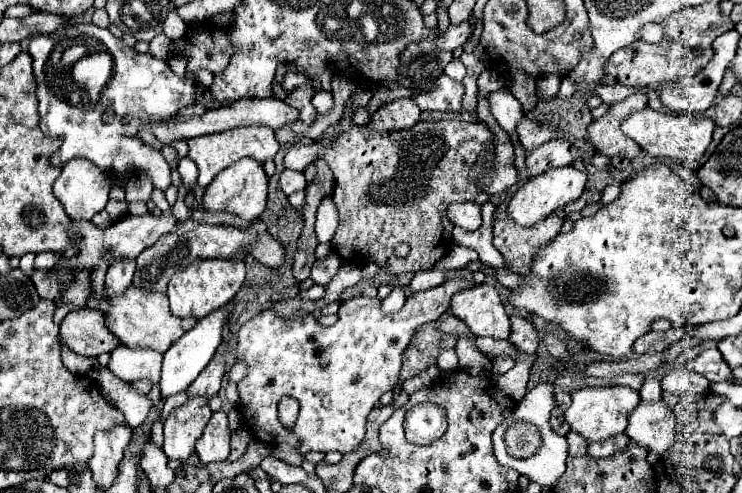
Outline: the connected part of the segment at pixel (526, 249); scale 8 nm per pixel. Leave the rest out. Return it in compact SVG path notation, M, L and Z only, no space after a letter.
M500 211L494 217L494 247L504 255L510 271L526 273L530 271L530 265L534 265L538 249L560 233L560 225L562 217L552 213L538 221L538 225L520 227L506 211Z

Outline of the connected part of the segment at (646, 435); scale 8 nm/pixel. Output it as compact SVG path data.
M662 401L640 403L628 417L626 433L632 441L664 455L674 445L674 413Z

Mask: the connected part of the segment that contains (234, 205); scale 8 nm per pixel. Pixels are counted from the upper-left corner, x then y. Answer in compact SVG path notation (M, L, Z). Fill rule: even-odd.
M240 159L238 163L226 167L226 171L220 171L212 179L210 187L206 187L202 207L212 213L226 211L226 213L238 215L246 221L256 221L262 215L262 211L266 209L266 195L268 195L268 179L266 179L262 165L254 159Z

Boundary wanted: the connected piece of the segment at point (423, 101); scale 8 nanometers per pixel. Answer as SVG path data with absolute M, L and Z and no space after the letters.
M442 73L435 81L433 89L430 91L416 91L412 89L414 103L424 111L462 111L462 95L464 95L464 86L462 83L456 83L446 74Z

